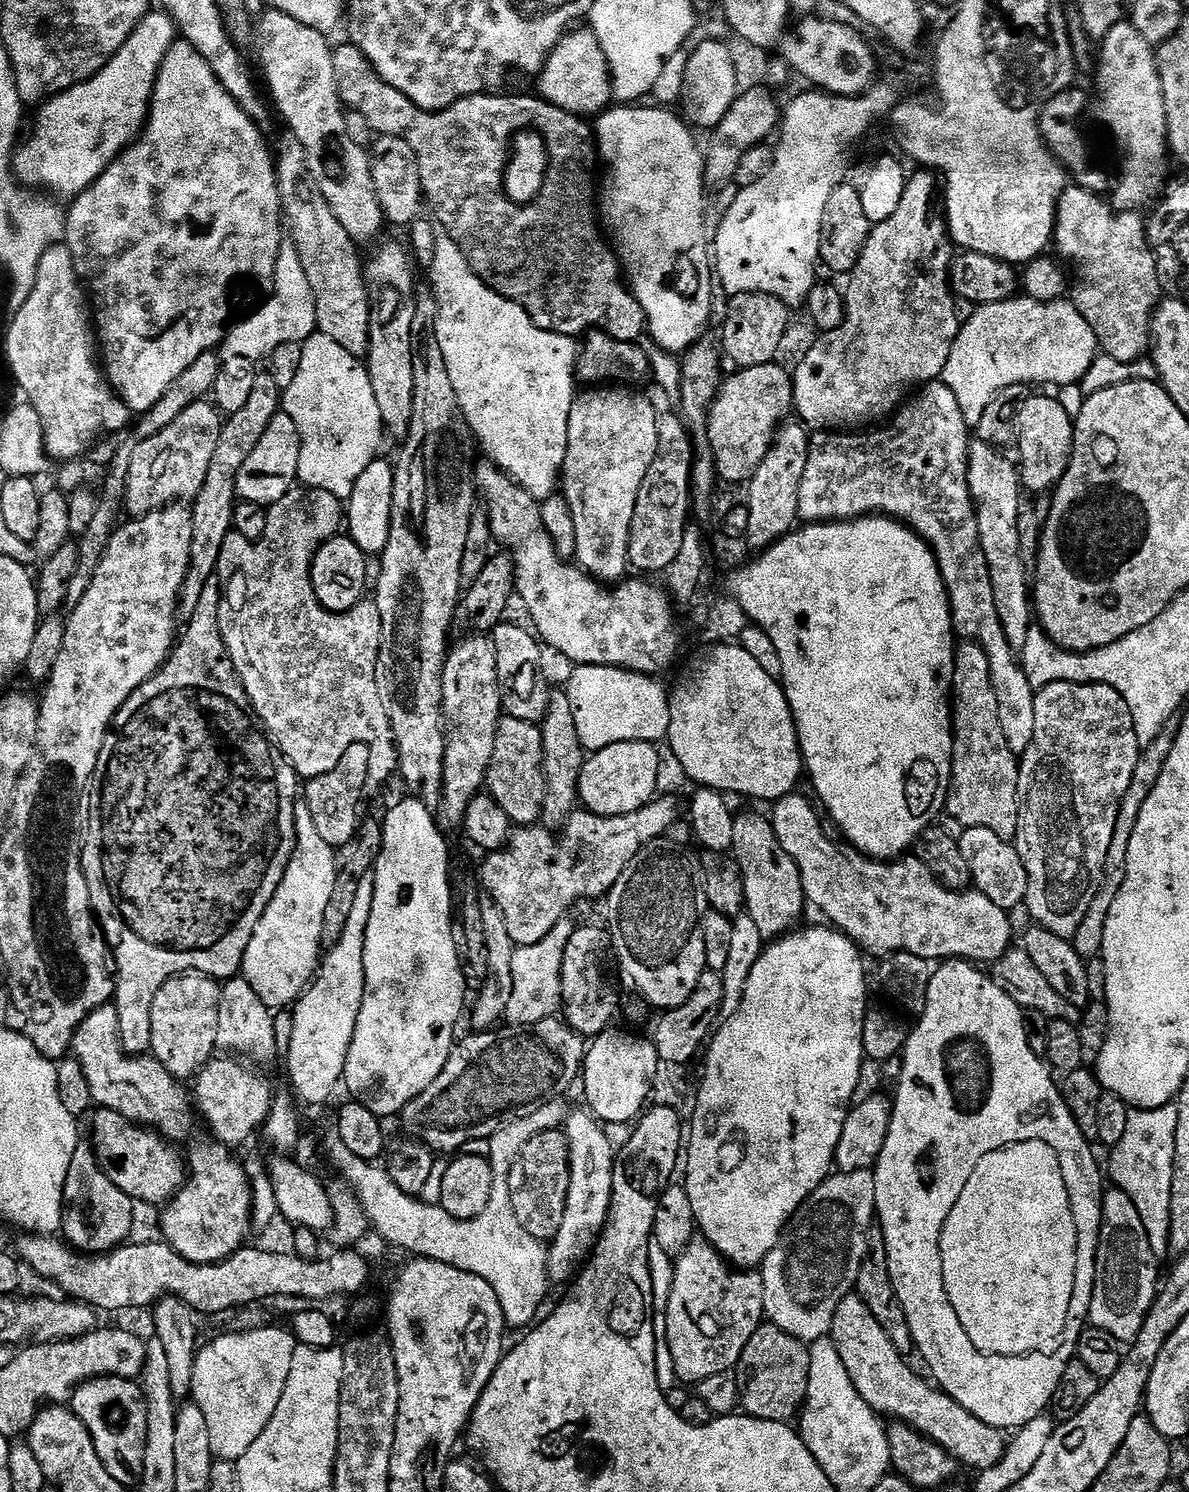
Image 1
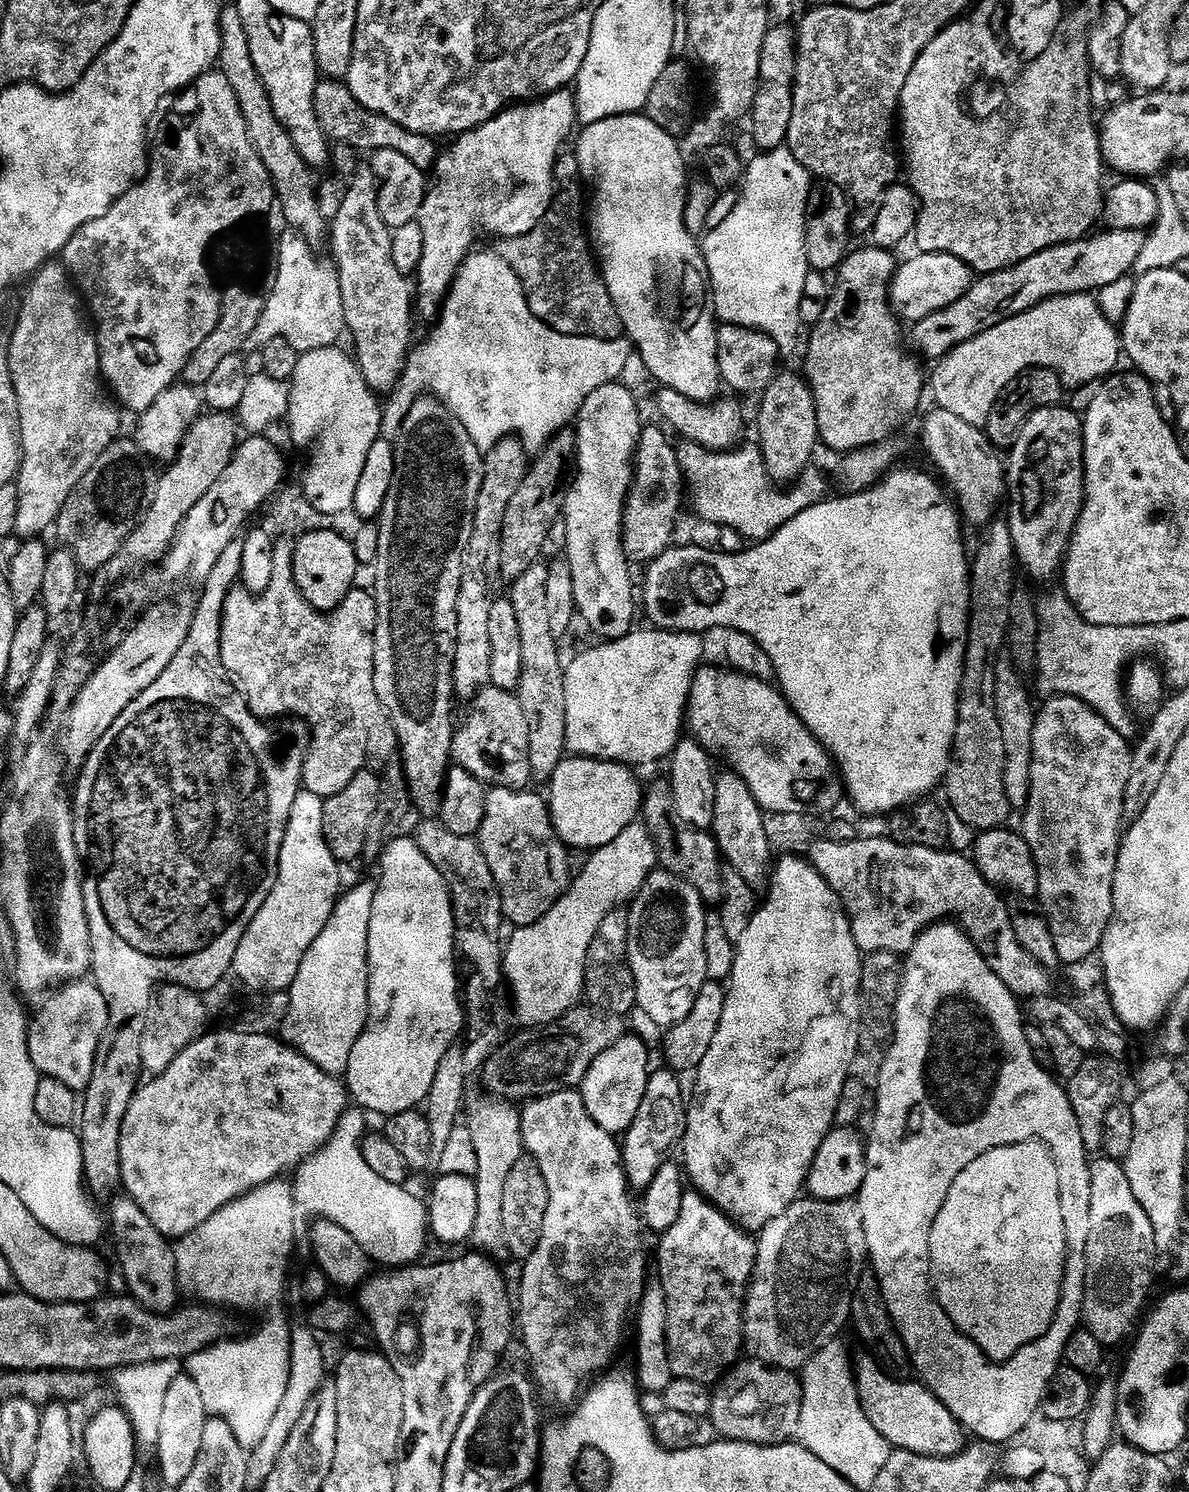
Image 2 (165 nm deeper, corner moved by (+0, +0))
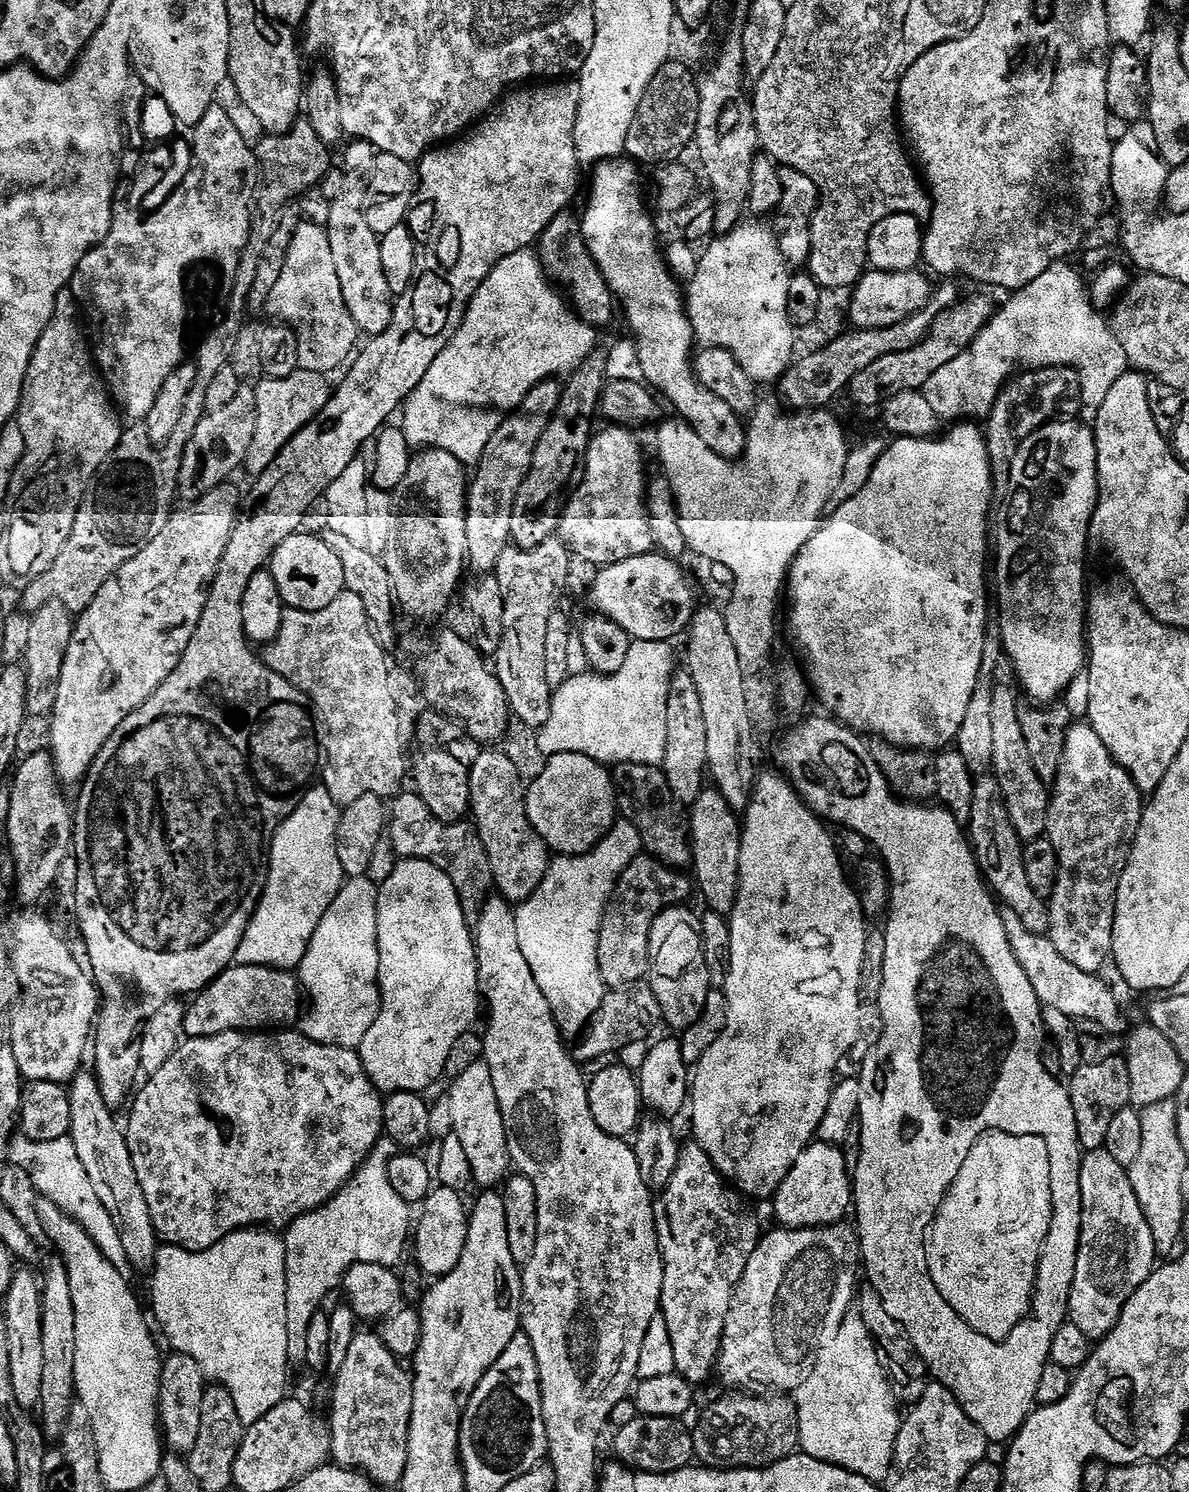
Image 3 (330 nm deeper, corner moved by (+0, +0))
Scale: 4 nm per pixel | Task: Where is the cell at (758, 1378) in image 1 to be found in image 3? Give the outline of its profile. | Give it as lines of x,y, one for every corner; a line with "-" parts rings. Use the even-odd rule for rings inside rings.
724,1394
721,1400
716,1400
700,1416
700,1421
692,1428
694,1438
695,1459
705,1468
766,1468
769,1464
776,1464
780,1460
793,1455
800,1448
800,1427
798,1426
798,1414
796,1413
795,1399
784,1394
772,1394
769,1400
763,1400
760,1394

